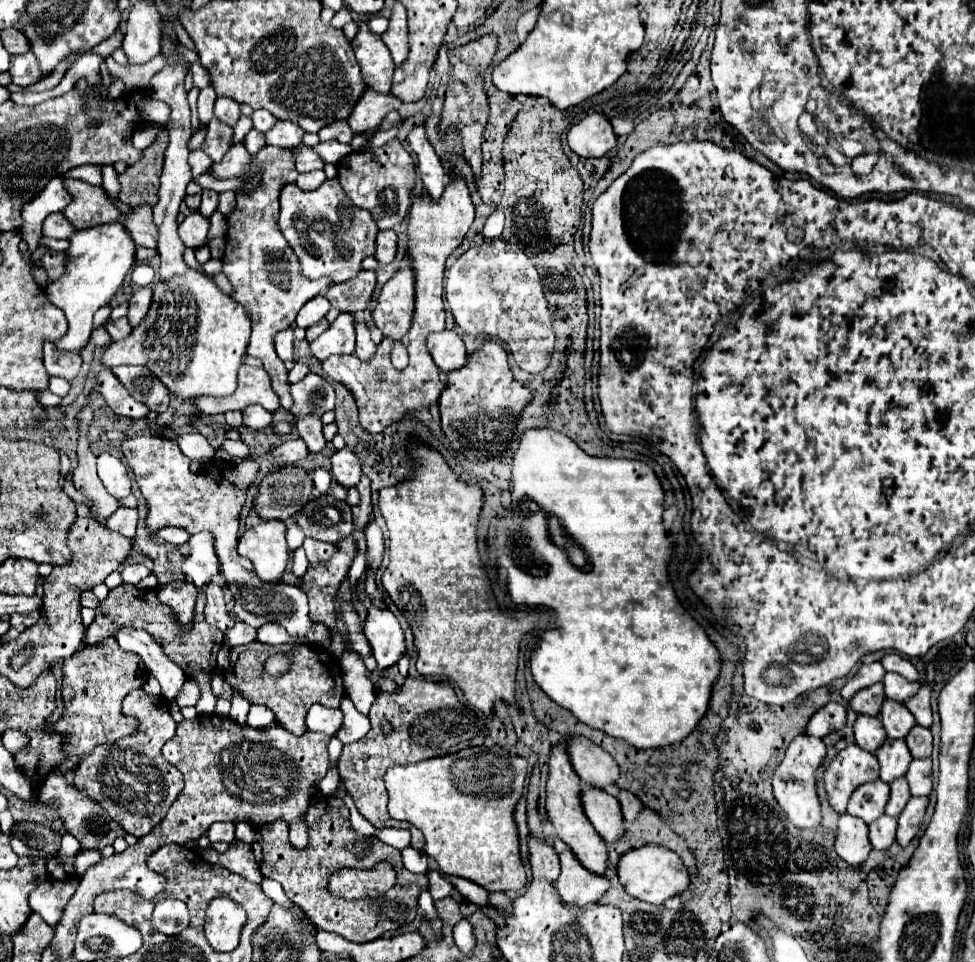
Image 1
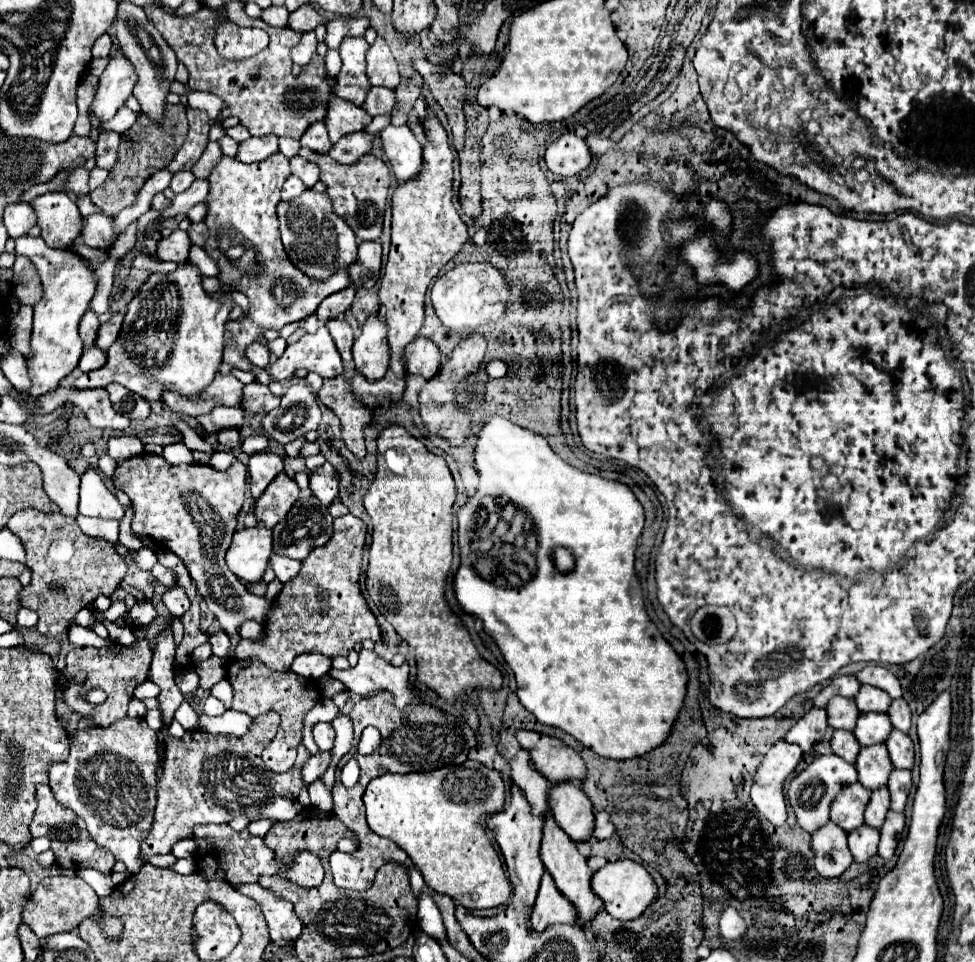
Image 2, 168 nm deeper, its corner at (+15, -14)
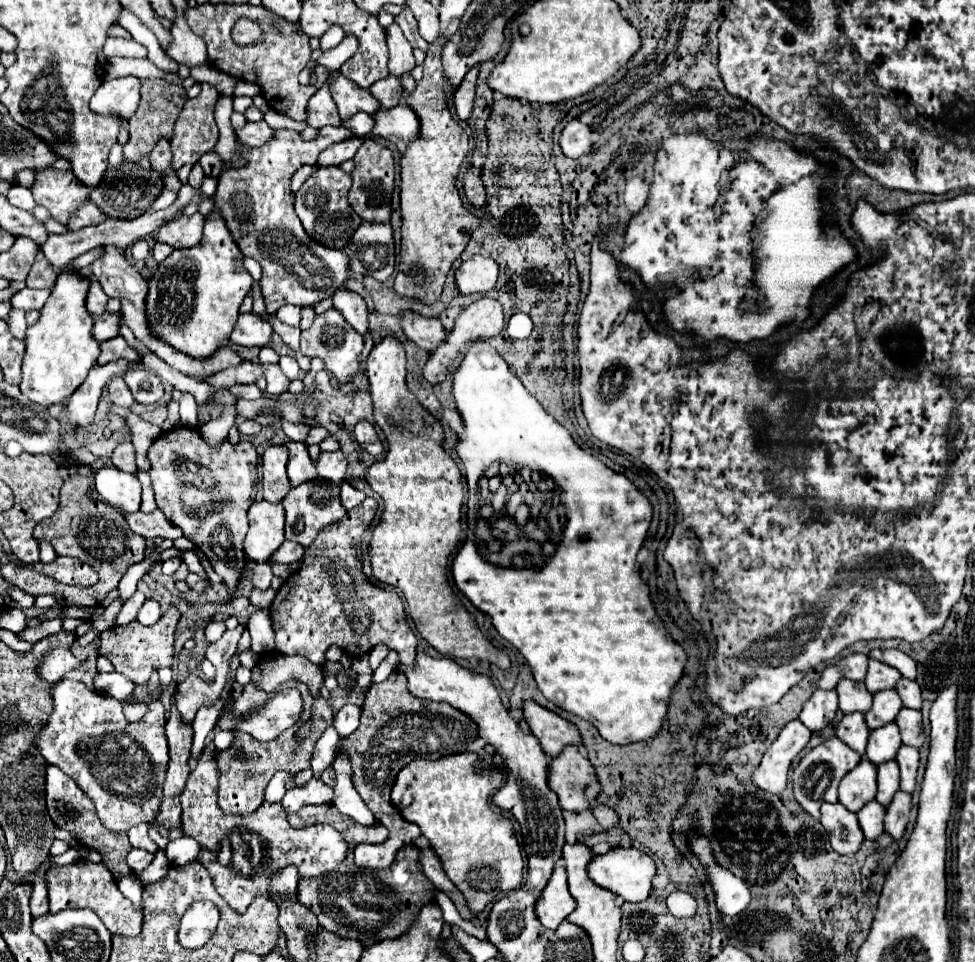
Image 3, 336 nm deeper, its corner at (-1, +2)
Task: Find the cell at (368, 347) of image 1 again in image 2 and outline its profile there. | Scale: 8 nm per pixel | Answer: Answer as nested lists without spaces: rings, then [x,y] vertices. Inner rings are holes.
[[[330,320],[326,324],[326,328],[330,330],[334,342],[336,342],[336,348],[342,356],[342,360],[348,364],[352,362],[352,344],[354,344],[354,332],[350,328],[350,324],[346,320]]]

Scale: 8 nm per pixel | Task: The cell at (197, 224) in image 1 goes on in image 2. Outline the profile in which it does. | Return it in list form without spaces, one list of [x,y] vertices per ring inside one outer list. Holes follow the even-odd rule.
[[[176,228],[168,238],[162,238],[156,246],[156,254],[160,260],[172,260],[176,264],[186,262],[188,252],[190,252],[190,238],[180,228]]]

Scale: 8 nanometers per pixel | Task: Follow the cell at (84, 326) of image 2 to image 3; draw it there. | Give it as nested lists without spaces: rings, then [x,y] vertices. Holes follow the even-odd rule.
[[[92,280],[90,284],[90,290],[88,290],[88,298],[86,298],[86,306],[88,306],[88,312],[96,316],[100,316],[104,310],[106,310],[106,304],[108,304],[108,296],[104,296],[104,290],[100,288],[100,284],[96,284],[96,280]]]

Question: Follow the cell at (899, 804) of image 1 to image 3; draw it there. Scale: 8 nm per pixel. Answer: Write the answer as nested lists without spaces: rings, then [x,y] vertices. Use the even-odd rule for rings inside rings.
[[[890,760],[886,764],[878,766],[878,794],[876,800],[882,806],[888,806],[892,802],[892,796],[900,790],[900,770],[896,760]]]

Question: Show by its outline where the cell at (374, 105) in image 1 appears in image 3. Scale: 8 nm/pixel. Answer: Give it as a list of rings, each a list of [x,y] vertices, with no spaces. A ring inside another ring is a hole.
[[[338,76],[330,84],[330,92],[332,92],[332,98],[338,106],[342,120],[348,120],[350,116],[354,116],[358,112],[376,114],[380,110],[380,102],[372,96],[370,90],[360,88],[356,82],[352,82],[344,76]]]

